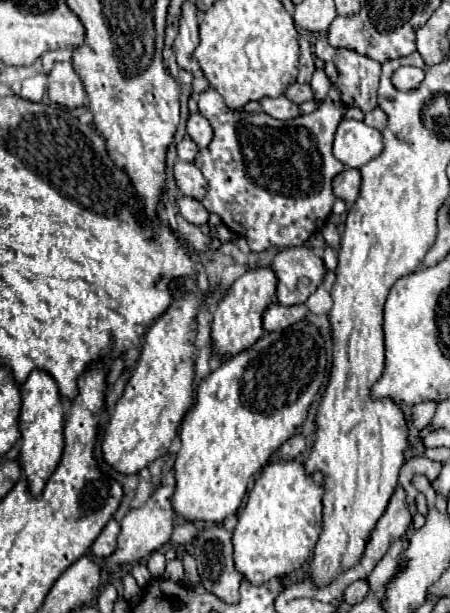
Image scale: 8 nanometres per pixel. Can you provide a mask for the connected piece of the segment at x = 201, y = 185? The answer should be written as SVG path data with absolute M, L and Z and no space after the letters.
M182 160L176 162L174 176L176 176L178 188L182 190L184 196L190 196L196 200L202 200L206 196L208 182L206 182L204 174L192 162L182 162Z

